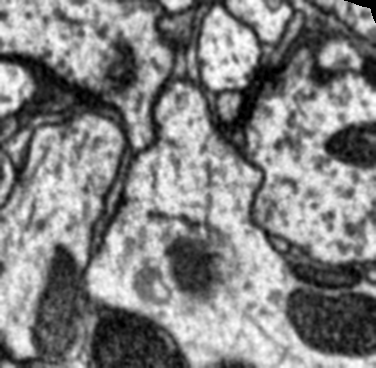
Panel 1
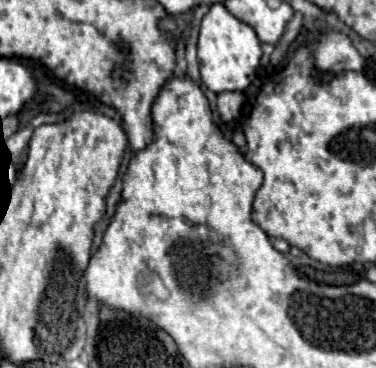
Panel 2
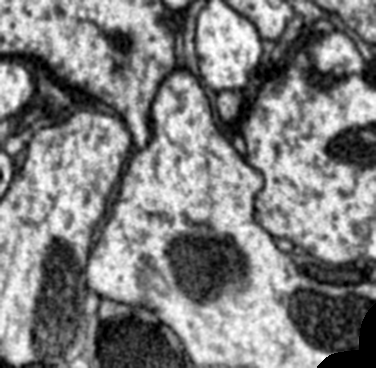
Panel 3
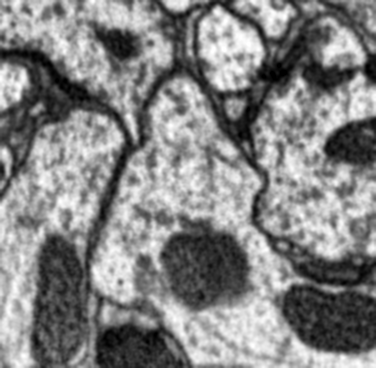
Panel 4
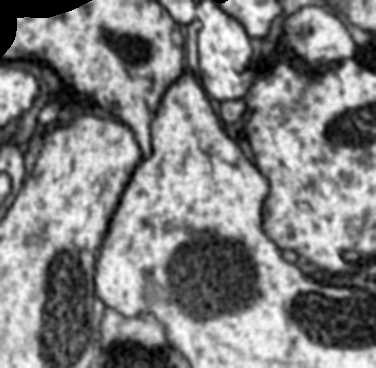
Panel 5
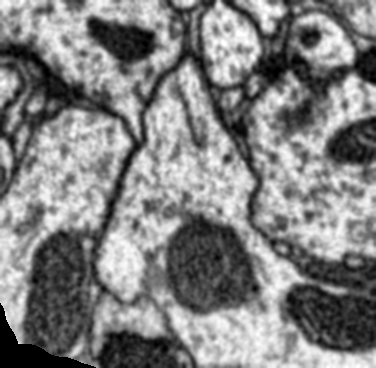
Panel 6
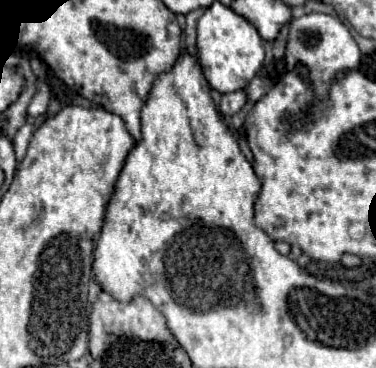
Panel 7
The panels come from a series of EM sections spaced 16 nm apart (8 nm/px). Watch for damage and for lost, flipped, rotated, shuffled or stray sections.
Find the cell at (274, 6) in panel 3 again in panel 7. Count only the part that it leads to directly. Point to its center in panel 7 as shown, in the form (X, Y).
(268, 15)

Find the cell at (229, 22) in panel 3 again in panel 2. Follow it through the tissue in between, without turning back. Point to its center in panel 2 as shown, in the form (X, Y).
(230, 53)

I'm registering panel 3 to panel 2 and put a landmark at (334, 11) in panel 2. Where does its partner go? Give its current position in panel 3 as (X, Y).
(337, 14)

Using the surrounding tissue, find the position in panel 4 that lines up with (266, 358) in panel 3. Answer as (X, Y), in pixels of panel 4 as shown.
(261, 358)

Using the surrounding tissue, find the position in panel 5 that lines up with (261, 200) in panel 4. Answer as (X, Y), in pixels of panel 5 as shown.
(266, 206)

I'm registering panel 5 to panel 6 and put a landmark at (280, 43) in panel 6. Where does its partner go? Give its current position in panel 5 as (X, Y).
(270, 42)

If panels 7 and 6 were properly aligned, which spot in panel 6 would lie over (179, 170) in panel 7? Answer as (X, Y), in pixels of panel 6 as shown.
(180, 168)

